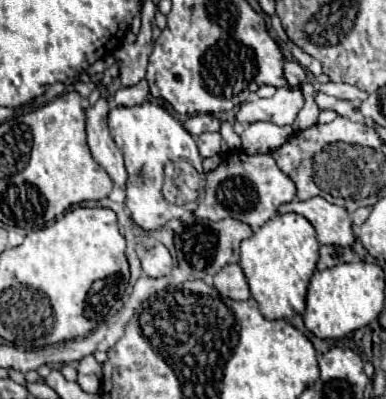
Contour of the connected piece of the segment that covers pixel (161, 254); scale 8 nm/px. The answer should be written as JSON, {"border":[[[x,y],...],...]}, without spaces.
{"border":[[[158,243],[154,245],[142,259],[142,269],[148,277],[164,277],[164,275],[170,275],[172,271],[172,257],[168,253],[168,249]]]}

